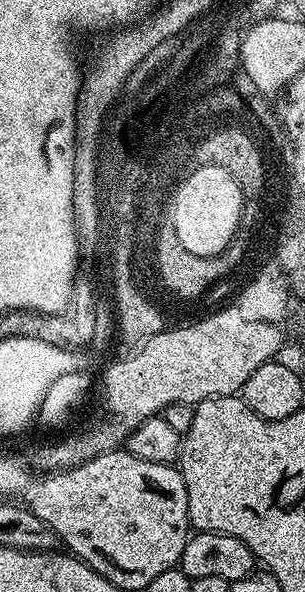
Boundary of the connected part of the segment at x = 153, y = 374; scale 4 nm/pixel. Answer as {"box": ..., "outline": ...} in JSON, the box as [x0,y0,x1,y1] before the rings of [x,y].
{"box":[36,307,287,471],"outline":[[[234,307],[221,309],[190,325],[180,324],[175,333],[163,328],[161,337],[155,335],[141,346],[141,357],[133,357],[133,361],[125,361],[125,365],[114,365],[110,360],[104,366],[101,394],[89,422],[67,434],[62,441],[43,446],[37,453],[36,468],[41,471],[74,469],[99,455],[120,450],[139,423],[164,414],[171,403],[196,407],[209,397],[240,394],[247,379],[251,379],[263,363],[274,360],[287,344],[287,337],[279,326],[272,320],[258,320]]]}

